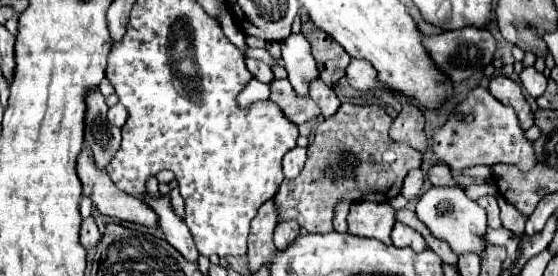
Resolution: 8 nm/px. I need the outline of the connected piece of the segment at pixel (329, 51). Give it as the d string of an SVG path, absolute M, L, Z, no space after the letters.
M311 21L303 23L301 33L305 33L313 45L313 57L319 65L319 79L323 79L327 85L335 85L335 81L345 75L345 67L349 65L351 57L345 53L345 49L341 49L341 45L337 45L337 41L333 41L333 37L317 29Z

